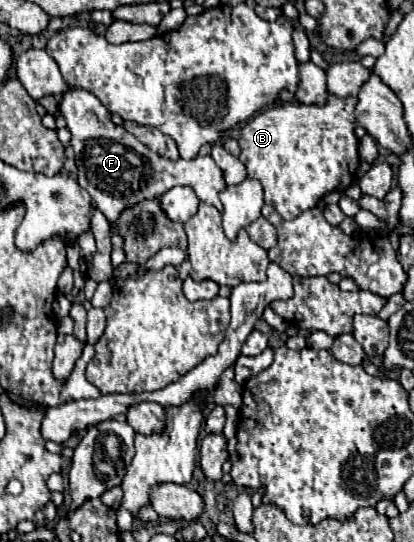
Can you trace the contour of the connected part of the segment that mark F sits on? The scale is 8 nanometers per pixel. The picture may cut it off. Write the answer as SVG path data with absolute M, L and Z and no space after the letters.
M69 86L69 90L61 96L61 114L71 132L71 146L75 150L77 160L77 178L83 188L93 196L99 210L107 216L109 222L115 222L123 208L135 206L145 198L159 198L173 186L191 186L199 200L213 204L221 210L219 192L227 188L223 180L221 168L215 164L211 156L197 156L193 160L179 158L177 162L161 158L151 152L145 144L141 144L133 134L129 134L123 126L111 122L111 114L99 102L95 94L85 88Z

